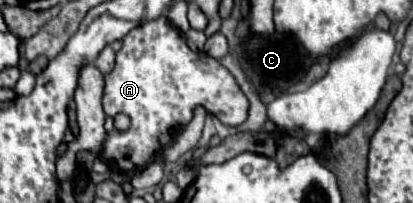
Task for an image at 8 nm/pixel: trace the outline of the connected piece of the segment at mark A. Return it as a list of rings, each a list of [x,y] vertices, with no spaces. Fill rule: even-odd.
[[[160,16],[156,20],[144,22],[130,30],[124,40],[122,48],[116,52],[116,66],[110,74],[106,74],[106,88],[102,96],[102,106],[106,114],[106,140],[102,146],[102,156],[108,162],[108,166],[126,176],[134,176],[136,172],[144,170],[148,164],[154,162],[156,154],[162,150],[162,146],[168,144],[168,134],[174,134],[176,130],[182,130],[192,120],[192,110],[200,104],[206,108],[208,114],[216,116],[226,126],[238,126],[248,118],[250,102],[240,90],[236,78],[220,64],[220,60],[208,56],[206,52],[194,52],[188,48],[186,36],[176,30],[166,16]],[[122,112],[130,116],[130,128],[126,132],[118,132],[112,126],[112,118]]]

